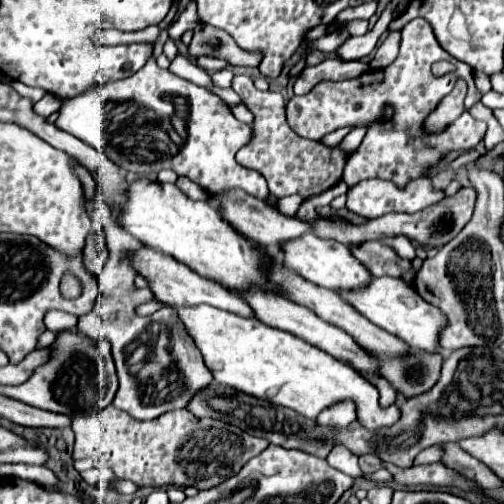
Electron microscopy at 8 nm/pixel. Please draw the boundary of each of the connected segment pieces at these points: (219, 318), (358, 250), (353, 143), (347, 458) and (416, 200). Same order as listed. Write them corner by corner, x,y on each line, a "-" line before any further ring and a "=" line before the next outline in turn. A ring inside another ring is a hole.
210,305
172,307
178,313
186,333
200,349
206,367
218,383
238,387
248,395
266,399
274,405
284,405
298,411
306,419
316,419
318,413
336,403
336,399
354,399
358,403
358,421
364,427
390,427
398,421
398,409
378,407
378,389
366,383
354,369
334,359
326,351
290,335
258,323
258,319
240,317
230,311
214,309
-
274,393
274,395
272,395
=
362,243
358,247
350,247
350,253
374,275
390,275
390,277
402,277
410,263
398,257
398,253
382,243
=
356,127
352,133
348,133
346,137
344,137
344,141
340,143
344,149
350,149
350,147
360,147
360,143
362,143
362,139
364,139
364,135
366,135
366,129
368,127
=
334,447
334,451
330,451
330,455
326,459
334,469
338,469
350,477
362,477
364,475
360,465
358,465
358,457
352,455
346,447
=
370,179
370,181
362,181
354,187
350,187
346,197
348,197
348,201
346,201
348,211
352,211
364,219
374,219
374,217
386,215
386,213
416,213
424,207
438,203
438,199
444,199
444,193
434,189
430,179
414,179
404,187
396,187
394,183

